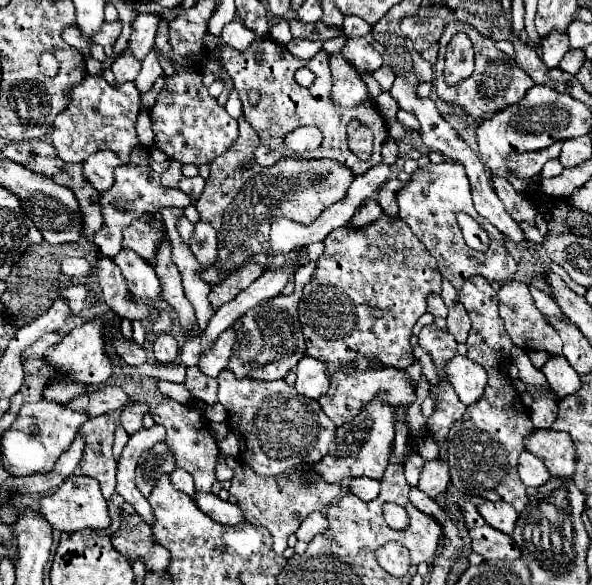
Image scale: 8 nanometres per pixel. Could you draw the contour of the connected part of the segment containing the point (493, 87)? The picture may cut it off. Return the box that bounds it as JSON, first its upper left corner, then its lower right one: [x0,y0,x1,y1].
[434,21,534,121]

